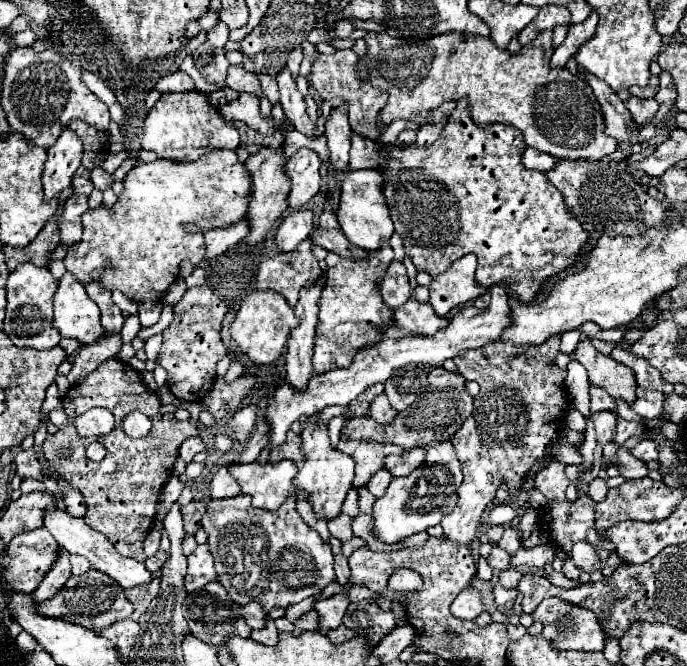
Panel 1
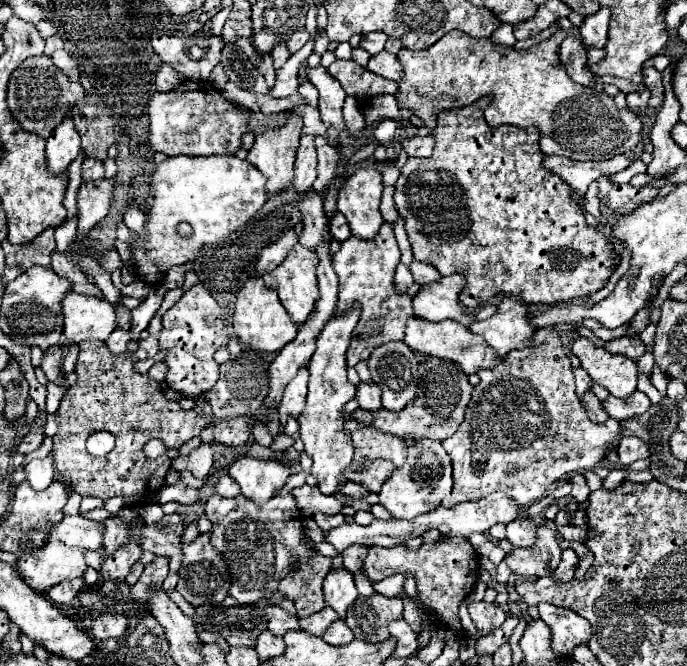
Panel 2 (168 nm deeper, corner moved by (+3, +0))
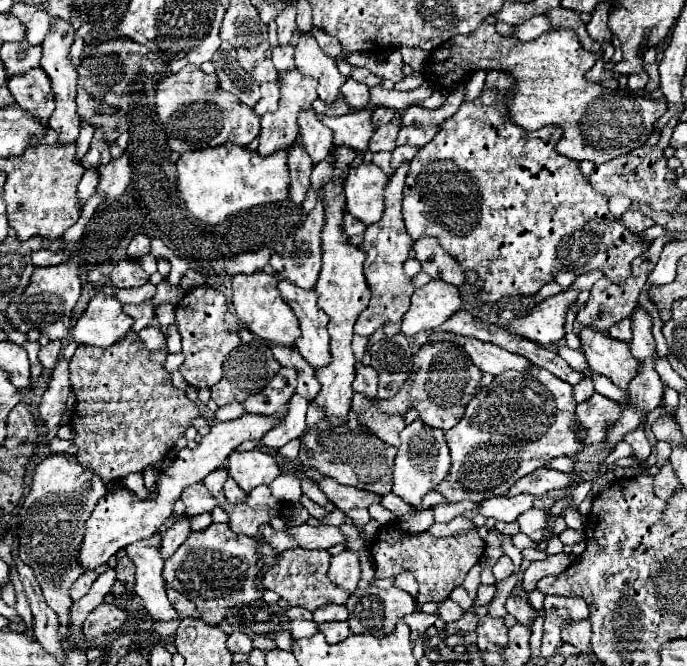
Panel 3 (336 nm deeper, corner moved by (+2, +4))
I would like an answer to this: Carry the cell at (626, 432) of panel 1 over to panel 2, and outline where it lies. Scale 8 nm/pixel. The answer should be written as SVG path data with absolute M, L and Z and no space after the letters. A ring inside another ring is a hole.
M540 328L532 336L532 344L522 350L508 352L496 368L480 370L480 384L474 386L472 400L466 408L466 418L460 424L458 432L446 438L442 444L454 466L454 490L442 502L446 508L452 508L462 502L480 500L490 492L504 492L518 506L528 506L544 498L554 482L558 482L566 472L588 470L606 458L608 452L616 452L620 436L620 422L608 420L606 424L594 424L582 412L580 398L576 396L574 376L572 376L570 358L566 356L558 330Z

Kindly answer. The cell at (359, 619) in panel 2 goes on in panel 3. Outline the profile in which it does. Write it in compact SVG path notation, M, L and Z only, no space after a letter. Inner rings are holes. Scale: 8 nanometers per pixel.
M357 588L347 600L349 610L349 626L353 634L371 634L371 636L387 636L393 632L395 624L417 610L415 600L409 592L399 588Z

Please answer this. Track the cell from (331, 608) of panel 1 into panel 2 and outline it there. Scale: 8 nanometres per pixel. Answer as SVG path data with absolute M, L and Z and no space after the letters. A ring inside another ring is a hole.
M346 568L332 570L324 580L324 596L326 606L332 606L332 610L336 610L340 618L344 618L348 606L358 596L352 572L348 572Z

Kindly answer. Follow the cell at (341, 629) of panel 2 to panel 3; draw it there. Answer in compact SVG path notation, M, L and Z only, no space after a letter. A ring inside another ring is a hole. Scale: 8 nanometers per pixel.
M329 622L329 624L321 624L321 626L319 626L319 632L325 636L325 640L327 640L329 644L337 644L337 642L345 640L345 638L351 634L347 622Z

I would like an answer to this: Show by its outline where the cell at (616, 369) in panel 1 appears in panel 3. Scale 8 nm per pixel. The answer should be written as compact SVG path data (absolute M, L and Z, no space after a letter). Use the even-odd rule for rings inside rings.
M589 326L581 328L579 338L587 364L595 372L607 376L617 388L627 390L629 382L639 370L639 360L631 356L629 342L613 340L607 332L599 332Z

